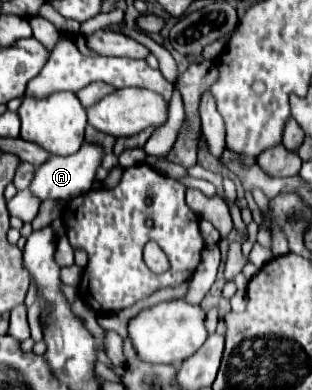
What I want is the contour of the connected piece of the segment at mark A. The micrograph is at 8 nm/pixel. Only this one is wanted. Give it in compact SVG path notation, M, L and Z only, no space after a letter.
M84 141L78 153L66 155L66 157L54 155L42 167L38 167L36 173L34 173L30 189L42 201L44 199L74 199L74 197L78 197L78 195L82 195L82 193L86 193L90 189L90 185L92 185L92 181L96 177L96 169L102 165L102 159L104 159L102 145Z

